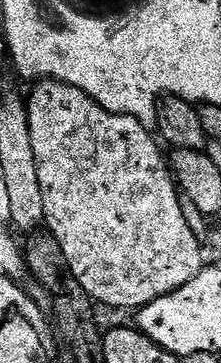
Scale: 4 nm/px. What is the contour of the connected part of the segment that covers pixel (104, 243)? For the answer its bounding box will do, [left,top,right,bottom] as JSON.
[27,79,203,309]

